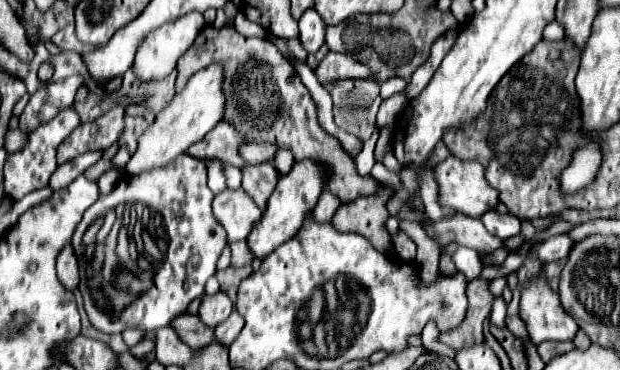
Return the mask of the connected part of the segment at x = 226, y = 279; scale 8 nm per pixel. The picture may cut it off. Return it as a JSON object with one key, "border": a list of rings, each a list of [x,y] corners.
{"border":[[[228,268],[226,272],[218,272],[216,276],[218,276],[218,280],[220,280],[222,292],[226,292],[226,294],[228,294],[228,298],[230,298],[232,302],[236,302],[238,282],[240,282],[240,278],[244,278],[244,276],[240,274],[240,270],[236,270],[236,268]]]}

